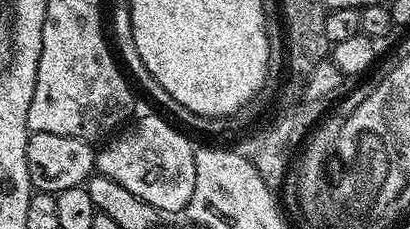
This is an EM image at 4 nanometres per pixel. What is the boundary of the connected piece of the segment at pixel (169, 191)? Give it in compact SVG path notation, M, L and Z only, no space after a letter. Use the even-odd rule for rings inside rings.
M150 114L121 129L103 149L97 151L96 170L122 184L158 212L183 211L196 187L196 148L164 119Z

